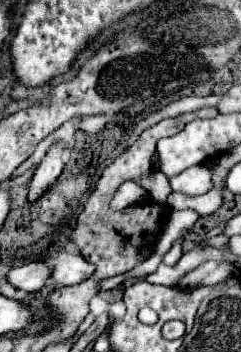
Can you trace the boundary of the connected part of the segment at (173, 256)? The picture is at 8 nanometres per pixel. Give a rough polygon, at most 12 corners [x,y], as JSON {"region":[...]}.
{"region":[[183,236],[175,240],[171,250],[163,256],[165,264],[175,266],[181,258]]}

